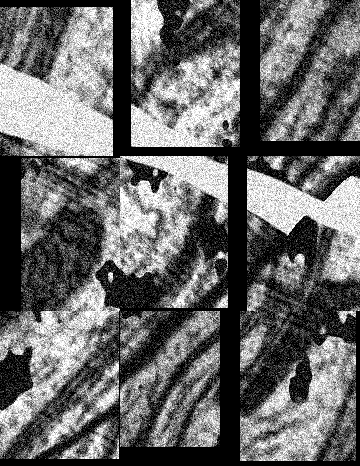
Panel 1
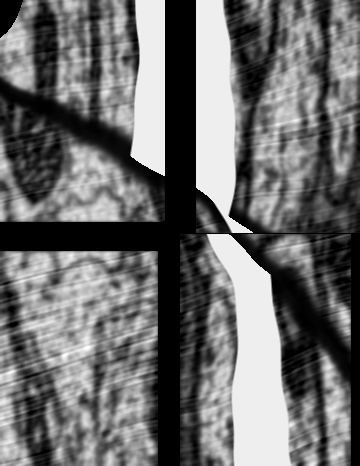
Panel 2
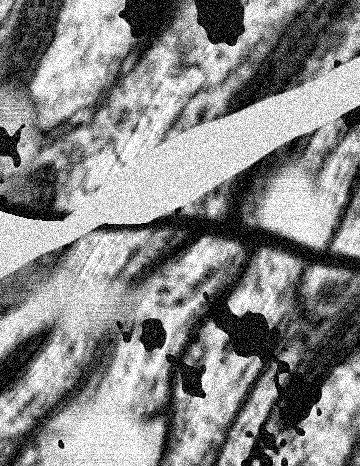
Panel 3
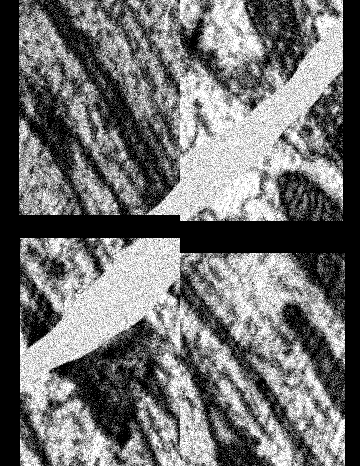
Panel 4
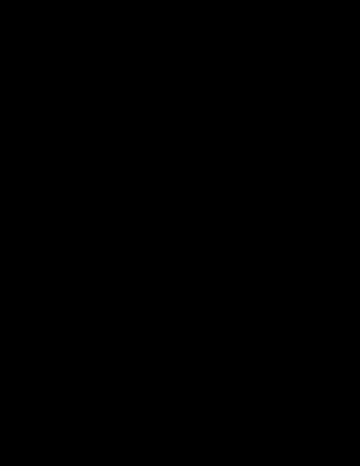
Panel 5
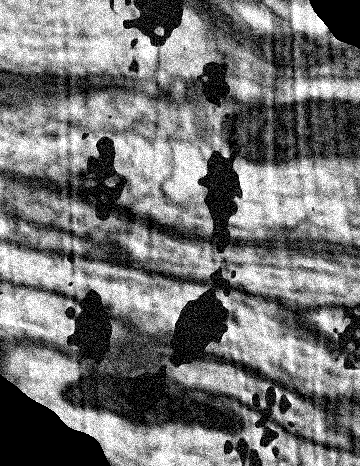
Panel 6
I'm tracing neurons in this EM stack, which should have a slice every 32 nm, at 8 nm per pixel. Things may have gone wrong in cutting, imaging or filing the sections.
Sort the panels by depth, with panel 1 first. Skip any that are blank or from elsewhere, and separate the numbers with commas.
1, 6, 3, 2, 4

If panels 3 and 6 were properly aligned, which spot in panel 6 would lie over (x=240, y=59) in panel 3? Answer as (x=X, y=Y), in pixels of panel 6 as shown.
(x=23, y=158)

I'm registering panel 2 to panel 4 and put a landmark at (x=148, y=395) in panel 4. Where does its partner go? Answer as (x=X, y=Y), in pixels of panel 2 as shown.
(x=334, y=151)

